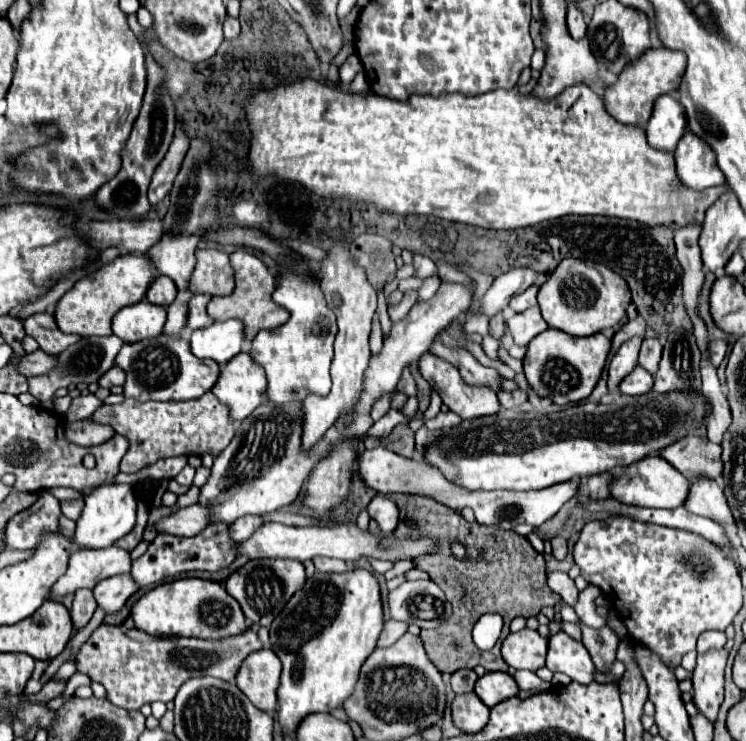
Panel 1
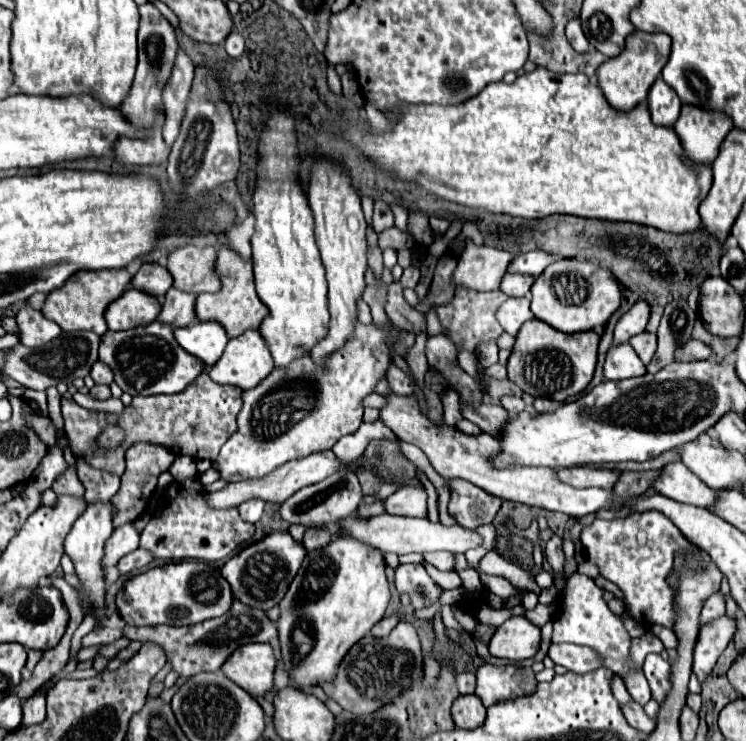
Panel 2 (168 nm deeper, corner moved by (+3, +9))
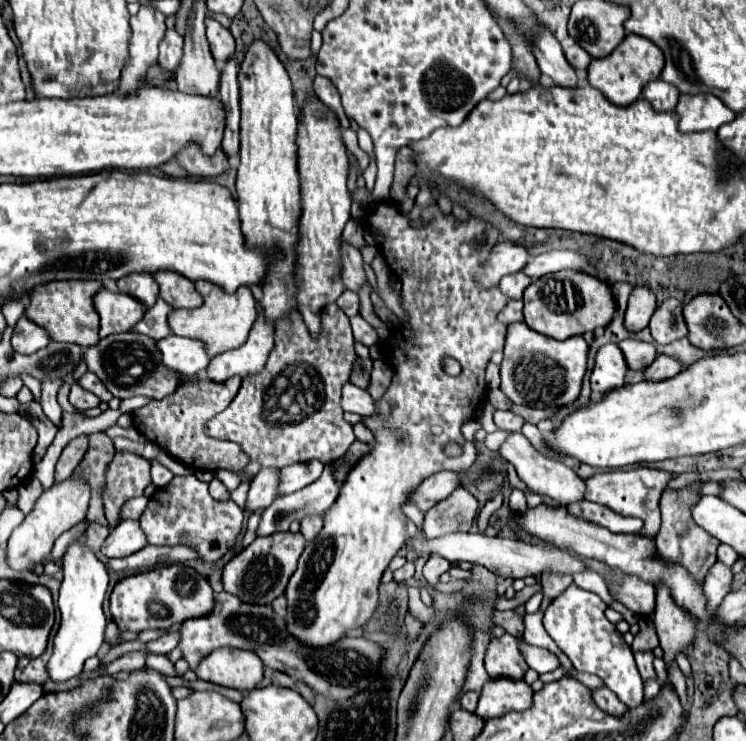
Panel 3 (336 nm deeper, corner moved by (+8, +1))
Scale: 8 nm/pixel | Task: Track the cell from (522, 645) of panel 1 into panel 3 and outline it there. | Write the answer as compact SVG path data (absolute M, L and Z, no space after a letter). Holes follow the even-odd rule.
M511 634L493 638L485 652L485 670L491 678L523 678L527 662L519 650L519 640Z

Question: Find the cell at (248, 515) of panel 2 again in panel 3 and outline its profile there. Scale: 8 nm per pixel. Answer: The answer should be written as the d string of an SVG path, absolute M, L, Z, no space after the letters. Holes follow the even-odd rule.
M263 468L251 484L253 486L249 488L245 508L249 512L267 508L275 500L275 496L277 496L277 470Z

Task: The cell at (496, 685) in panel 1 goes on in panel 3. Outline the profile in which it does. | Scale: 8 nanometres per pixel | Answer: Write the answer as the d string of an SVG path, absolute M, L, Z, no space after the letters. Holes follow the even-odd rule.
M495 678L483 686L475 714L489 720L503 716L509 710L527 710L531 706L531 698L533 690L525 680Z

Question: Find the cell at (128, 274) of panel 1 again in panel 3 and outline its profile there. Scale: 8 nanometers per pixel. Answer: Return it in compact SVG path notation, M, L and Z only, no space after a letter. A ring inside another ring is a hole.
M63 280L37 286L31 296L31 304L25 316L45 328L51 340L75 342L79 346L93 346L99 342L99 314L93 306L95 294L103 288L101 282L93 280Z

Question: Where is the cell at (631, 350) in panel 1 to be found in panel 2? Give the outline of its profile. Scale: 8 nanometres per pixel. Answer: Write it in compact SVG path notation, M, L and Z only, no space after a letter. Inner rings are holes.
M638 300L616 324L614 330L614 344L624 344L628 342L632 336L644 332L646 324L650 318L650 306L644 300Z

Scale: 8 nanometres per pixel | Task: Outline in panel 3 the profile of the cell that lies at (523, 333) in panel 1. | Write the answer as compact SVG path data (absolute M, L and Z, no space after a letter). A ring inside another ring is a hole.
M511 300L501 312L499 312L499 316L497 316L497 320L501 322L501 324L505 324L505 326L509 326L509 324L515 324L515 322L523 322L523 302L519 300Z

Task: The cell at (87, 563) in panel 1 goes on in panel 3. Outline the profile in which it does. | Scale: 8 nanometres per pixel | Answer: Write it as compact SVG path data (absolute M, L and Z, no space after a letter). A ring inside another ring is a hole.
M121 520L111 534L107 536L105 544L101 546L101 554L105 558L125 558L133 552L141 550L147 544L143 530L139 528L137 520Z

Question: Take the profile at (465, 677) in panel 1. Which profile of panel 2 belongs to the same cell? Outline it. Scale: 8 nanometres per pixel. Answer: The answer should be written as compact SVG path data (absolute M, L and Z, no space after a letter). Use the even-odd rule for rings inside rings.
M472 672L458 674L458 690L460 694L474 694L476 688L476 676Z

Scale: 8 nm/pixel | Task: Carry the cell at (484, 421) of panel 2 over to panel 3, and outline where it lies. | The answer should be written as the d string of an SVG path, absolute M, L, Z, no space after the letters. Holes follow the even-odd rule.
M509 432L507 440L501 444L499 448L499 456L505 458L507 462L511 462L519 474L519 478L537 494L547 494L553 500L557 500L559 504L571 504L583 498L583 490L585 490L585 482L561 460L549 458L545 454L539 454L531 442L521 434L521 432Z

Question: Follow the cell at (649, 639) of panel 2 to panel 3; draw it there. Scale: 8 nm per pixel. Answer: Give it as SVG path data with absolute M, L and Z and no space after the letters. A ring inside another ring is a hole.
M641 618L639 620L639 626L641 626L641 632L635 636L633 644L631 644L631 650L637 652L637 650L655 650L659 646L659 640L657 640L657 634L655 634L655 626L653 626L653 620L651 618Z

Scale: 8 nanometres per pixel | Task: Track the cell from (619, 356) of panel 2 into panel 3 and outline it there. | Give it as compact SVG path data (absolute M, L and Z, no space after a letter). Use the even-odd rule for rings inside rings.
M605 344L595 358L595 368L590 377L592 393L591 402L601 400L607 390L615 388L615 386L623 386L625 384L625 376L627 376L627 362L619 350L617 344Z

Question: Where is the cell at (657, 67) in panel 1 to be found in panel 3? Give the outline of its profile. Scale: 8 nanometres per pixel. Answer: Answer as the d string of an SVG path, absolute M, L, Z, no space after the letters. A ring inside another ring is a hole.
M627 34L623 38L623 42L617 46L617 50L613 50L613 54L599 58L599 60L591 60L589 68L587 68L587 80L593 88L597 88L611 104L615 106L629 106L635 100L641 98L641 90L659 78L661 70L663 70L663 52L659 50L659 46L655 46L649 38L645 36L637 36L637 34Z

